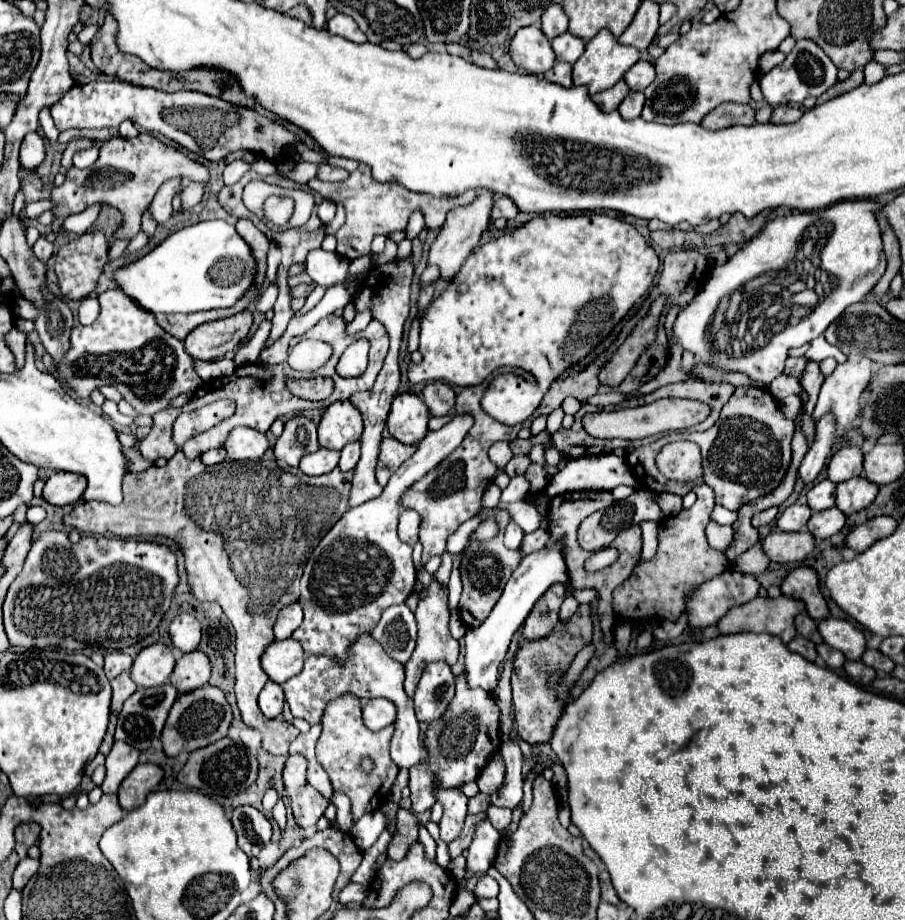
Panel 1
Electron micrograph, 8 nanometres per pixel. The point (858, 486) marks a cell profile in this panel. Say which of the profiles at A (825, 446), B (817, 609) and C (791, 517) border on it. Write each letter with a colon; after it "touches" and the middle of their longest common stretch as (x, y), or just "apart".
A: apart
B: apart
C: apart

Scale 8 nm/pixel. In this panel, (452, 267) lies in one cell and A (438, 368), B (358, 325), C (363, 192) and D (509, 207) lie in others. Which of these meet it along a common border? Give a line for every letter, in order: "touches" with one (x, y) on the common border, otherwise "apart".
A: touches (461, 266)
B: apart
C: touches (457, 206)
D: touches (490, 211)

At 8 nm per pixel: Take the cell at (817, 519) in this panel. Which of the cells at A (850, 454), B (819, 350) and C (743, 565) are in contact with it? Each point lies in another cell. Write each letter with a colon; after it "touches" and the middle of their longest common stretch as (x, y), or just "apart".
A: apart
B: apart
C: apart

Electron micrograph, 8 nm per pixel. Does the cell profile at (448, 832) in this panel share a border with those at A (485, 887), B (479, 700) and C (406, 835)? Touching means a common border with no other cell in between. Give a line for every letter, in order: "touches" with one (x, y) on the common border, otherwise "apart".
A: apart
B: touches (443, 788)
C: apart

